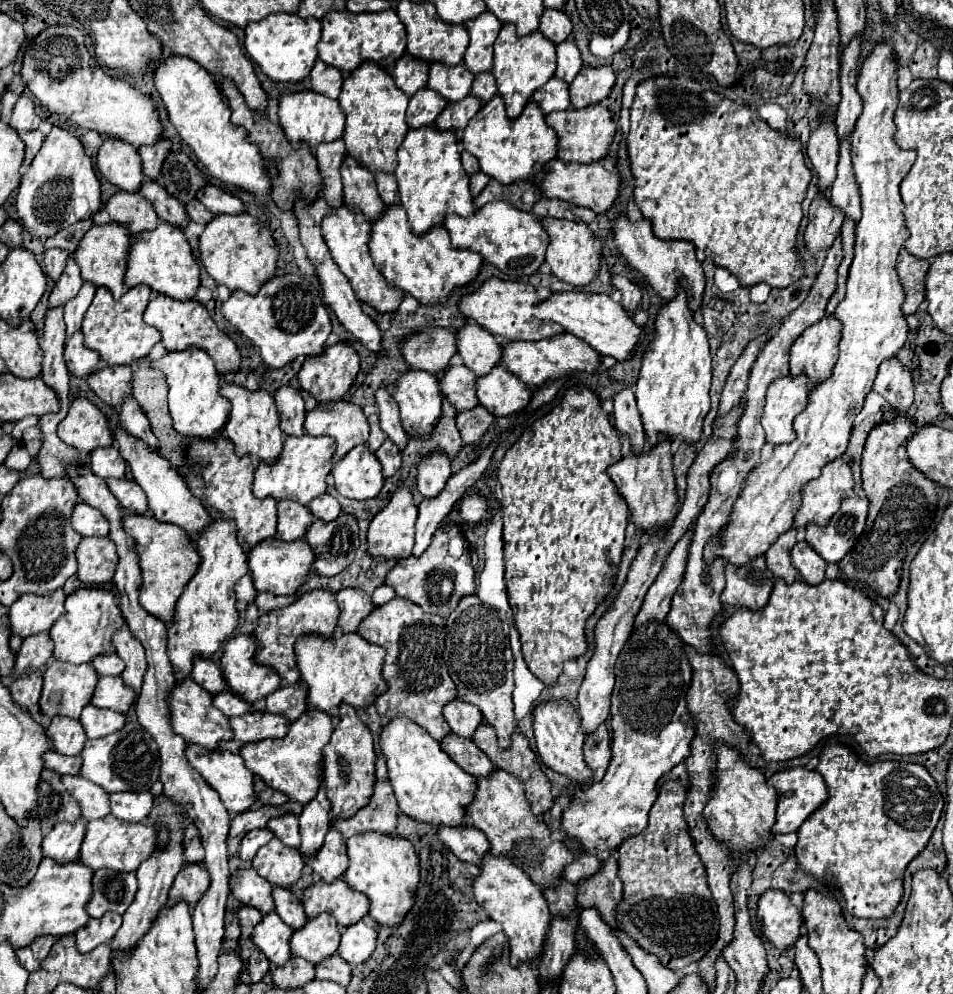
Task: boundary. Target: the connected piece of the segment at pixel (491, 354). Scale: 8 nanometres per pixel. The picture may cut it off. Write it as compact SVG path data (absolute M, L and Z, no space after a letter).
M469 321L455 331L455 337L457 353L475 375L481 377L489 373L489 369L501 361L501 345L489 331L481 329L481 325Z

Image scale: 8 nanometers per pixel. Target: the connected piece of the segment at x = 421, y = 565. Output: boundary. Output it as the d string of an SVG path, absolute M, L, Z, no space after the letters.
M439 527L425 553L421 557L411 555L399 559L397 565L387 573L385 583L395 589L397 597L413 601L427 613L447 617L455 611L463 595L471 595L475 591L475 569L471 565L469 543L459 529Z

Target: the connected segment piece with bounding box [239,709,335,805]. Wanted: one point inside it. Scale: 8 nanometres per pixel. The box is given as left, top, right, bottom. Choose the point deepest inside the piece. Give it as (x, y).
(289, 765)

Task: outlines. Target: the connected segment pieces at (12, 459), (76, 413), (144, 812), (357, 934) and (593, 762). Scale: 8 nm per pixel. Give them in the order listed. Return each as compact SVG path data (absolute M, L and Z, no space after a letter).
M17 443L5 459L5 467L17 469L17 471L25 471L29 467L29 463L31 463L31 455L23 443Z
M75 397L67 417L59 423L59 439L81 453L91 453L95 447L113 443L107 417L87 399Z
M111 793L109 801L111 801L111 813L117 819L123 821L145 821L145 817L149 815L149 805L151 805L153 795L151 793Z
M357 921L343 929L341 945L339 945L337 953L349 965L363 963L373 953L375 939L377 939L377 931L373 927L367 927L363 921Z
M599 725L593 733L589 733L589 737L585 739L583 745L583 753L585 753L585 763L589 765L589 769L593 771L593 781L599 781L605 775L605 769L611 761L611 753L609 753L609 729L607 725Z

